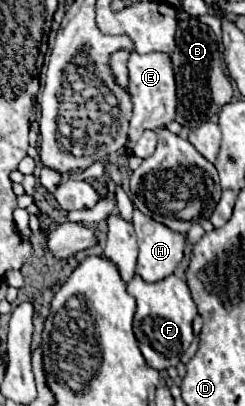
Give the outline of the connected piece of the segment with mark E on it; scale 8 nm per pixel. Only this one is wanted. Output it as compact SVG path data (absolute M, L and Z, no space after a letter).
M160 52L154 54L132 54L128 60L130 70L130 98L132 98L132 118L130 118L130 130L128 130L128 144L126 144L126 156L132 156L134 142L142 136L144 130L162 128L168 122L174 120L176 112L176 84L174 84L174 72L170 56L162 56Z

